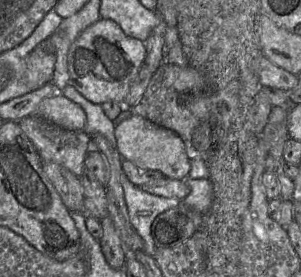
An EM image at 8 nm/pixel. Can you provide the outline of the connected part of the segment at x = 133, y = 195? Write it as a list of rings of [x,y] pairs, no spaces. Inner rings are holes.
[[[124,173],[121,175],[121,184],[130,222],[143,240],[143,251],[153,256],[156,246],[151,225],[159,214],[177,207],[181,200],[148,193],[134,185]]]

